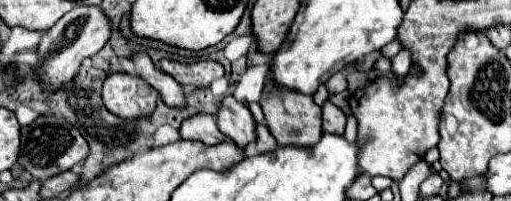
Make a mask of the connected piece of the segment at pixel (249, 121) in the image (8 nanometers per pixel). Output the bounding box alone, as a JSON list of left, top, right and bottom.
[215,95,255,147]

